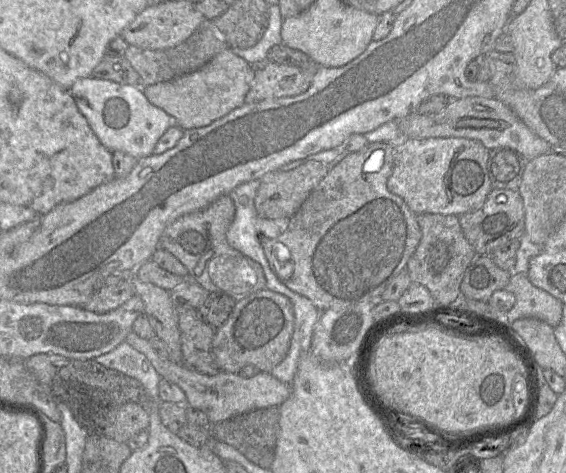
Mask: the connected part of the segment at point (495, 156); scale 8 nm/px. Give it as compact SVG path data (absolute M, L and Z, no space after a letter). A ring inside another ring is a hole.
M508 147L489 150L488 173L492 188L518 190L527 161Z

